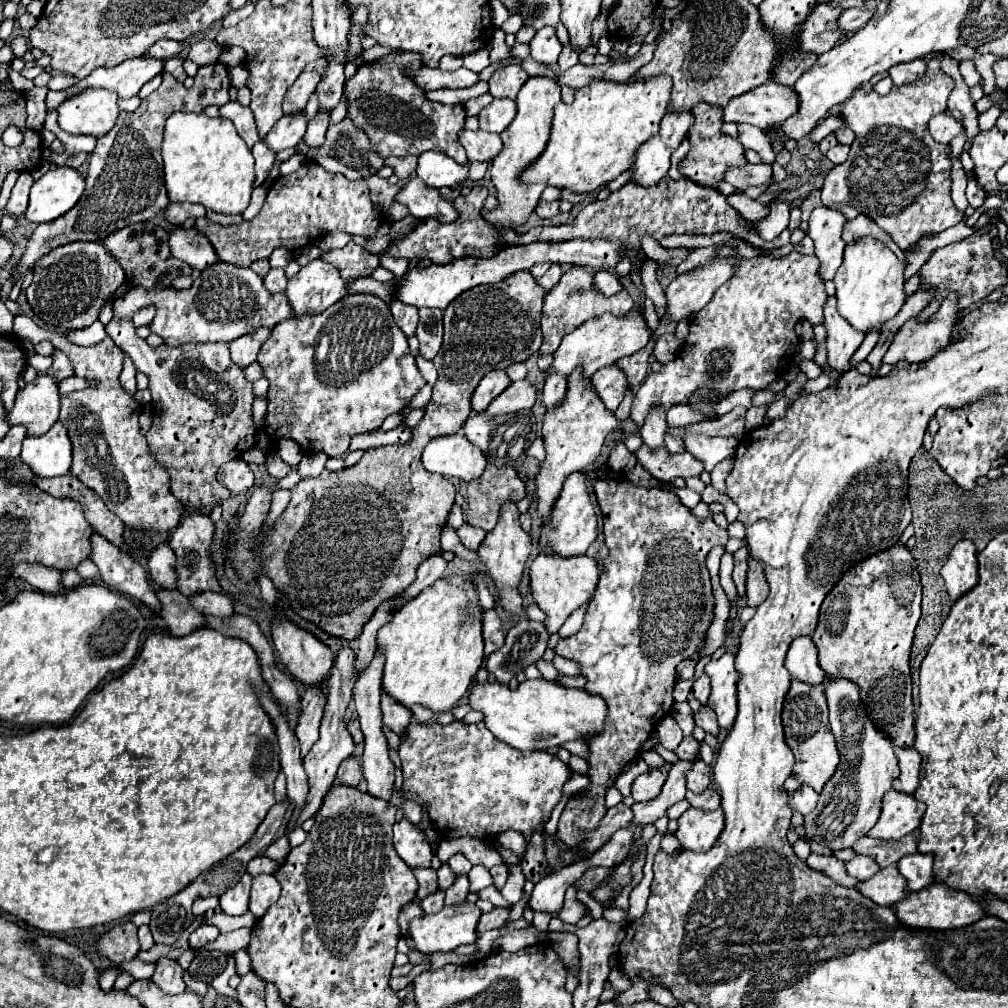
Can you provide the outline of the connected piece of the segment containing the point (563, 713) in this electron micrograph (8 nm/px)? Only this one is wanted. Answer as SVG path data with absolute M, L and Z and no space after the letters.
M546 679L524 681L516 691L510 691L508 685L502 683L478 683L470 693L470 705L484 713L486 727L500 741L520 751L546 751L550 747L560 747L566 741L590 739L604 729L608 711L602 697L588 693L586 689L570 689Z

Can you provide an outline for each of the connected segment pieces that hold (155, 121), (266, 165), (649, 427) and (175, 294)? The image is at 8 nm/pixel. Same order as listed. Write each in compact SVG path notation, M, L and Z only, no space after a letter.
M218 61L202 65L190 89L174 81L172 75L164 73L162 85L154 93L150 93L136 111L132 113L122 111L114 129L102 139L98 139L98 145L88 159L88 173L84 177L86 189L82 193L82 199L74 205L74 211L68 211L66 215L62 215L62 219L54 219L54 223L42 223L36 227L22 255L20 273L24 275L26 269L34 267L34 263L42 255L50 253L58 245L66 245L72 241L104 239L122 227L152 221L154 217L158 217L170 203L164 185L162 157L160 157L166 119L174 111L202 113L208 105L220 107L230 101L228 97L230 87L232 83L228 67Z
M262 141L252 147L252 153L254 153L254 159L256 159L256 181L254 181L254 187L260 187L266 181L266 177L268 177L268 173L272 169L274 153Z
M654 411L654 415L650 415L650 419L646 419L646 423L642 425L640 437L650 449L658 449L658 447L664 447L666 429L668 429L666 413L664 411Z
M218 261L210 271L200 273L190 289L144 289L133 287L113 304L115 319L132 319L137 306L152 304L156 307L156 317L150 323L152 333L160 335L164 343L176 347L182 343L208 343L208 341L230 341L260 327L272 329L284 319L294 317L292 305L286 293L270 293L264 289L262 279L252 269L232 267Z

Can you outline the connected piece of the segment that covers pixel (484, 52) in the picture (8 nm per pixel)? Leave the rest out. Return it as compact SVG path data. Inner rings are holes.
M486 45L486 47L482 47L482 49L474 51L474 53L464 55L464 57L462 57L464 67L468 67L470 71L480 73L484 67L488 67L488 65L490 65L490 55L488 55L488 53L490 53L490 47Z

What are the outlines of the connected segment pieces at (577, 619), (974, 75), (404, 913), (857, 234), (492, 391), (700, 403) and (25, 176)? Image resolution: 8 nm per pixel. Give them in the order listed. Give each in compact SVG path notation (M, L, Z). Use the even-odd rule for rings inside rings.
M580 605L566 621L564 625L560 627L560 635L562 637L568 637L568 635L574 635L580 627L582 627L582 621L584 621L584 611L586 611L586 605Z
M964 59L964 61L960 61L960 73L962 73L965 83L970 88L980 84L982 80L982 77L976 70L974 61L972 61L972 59Z
M416 901L416 903L406 905L406 907L400 911L398 923L400 923L400 931L402 931L402 935L404 935L404 937L410 933L410 921L412 921L414 917L422 917L422 915L424 915L424 911L422 911L422 907L420 907L420 903L418 903L418 901Z
M858 215L856 219L852 219L852 221L846 223L846 229L844 229L844 233L842 233L842 239L844 239L846 245L850 245L850 243L856 243L858 239L868 237L868 235L874 237L874 239L878 239L880 243L884 243L888 249L892 249L892 251L898 255L898 259L900 259L904 265L908 265L906 251L902 251L902 249L894 243L894 239L890 239L890 235L888 235L886 231L882 231L872 219L868 219L868 217L864 217L864 215Z
M490 371L488 375L482 377L482 381L478 383L478 387L472 393L472 399L470 399L472 409L478 413L484 411L490 405L490 401L494 397L498 397L508 385L510 385L510 379L504 371Z
M700 387L696 389L692 395L690 395L690 401L688 401L688 407L694 409L694 411L700 411L706 419L716 419L716 405L722 403L728 395L720 395L718 391L710 391L706 387Z
M20 173L14 189L12 189L12 195L6 203L6 209L4 213L6 215L14 215L14 217L20 217L22 211L26 211L26 203L28 203L28 191L30 191L30 185L34 183L32 179L32 173Z

